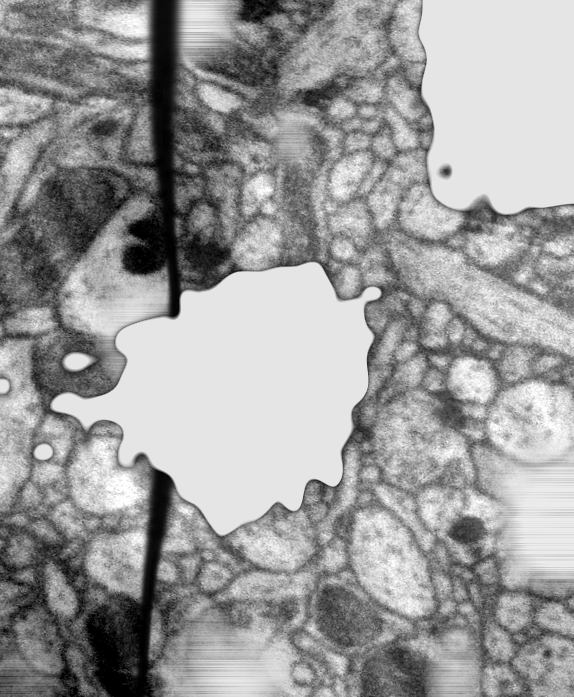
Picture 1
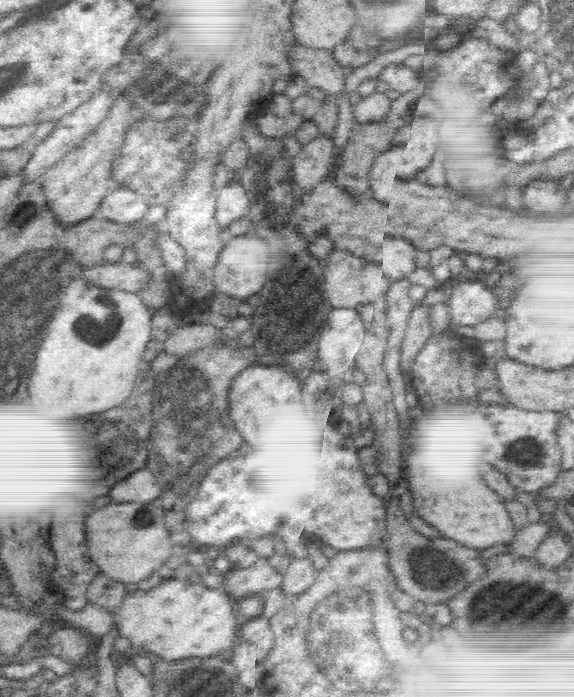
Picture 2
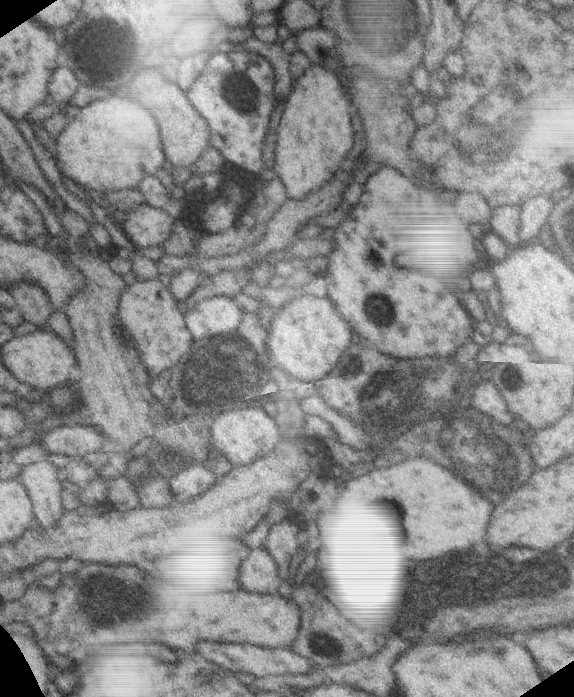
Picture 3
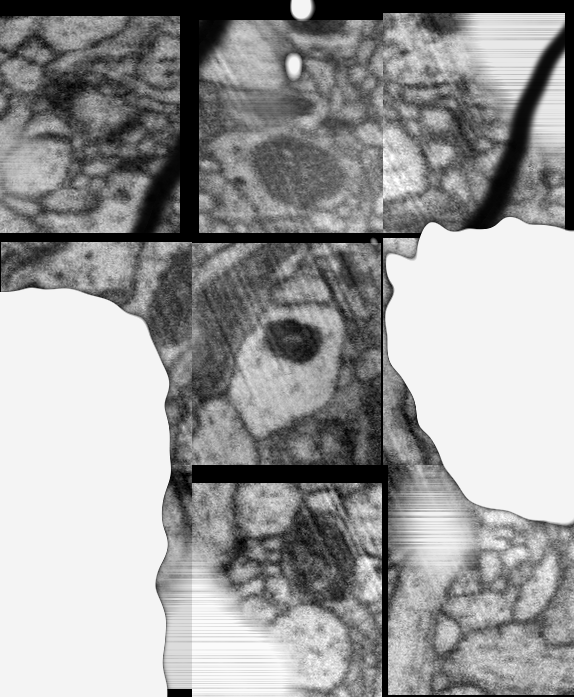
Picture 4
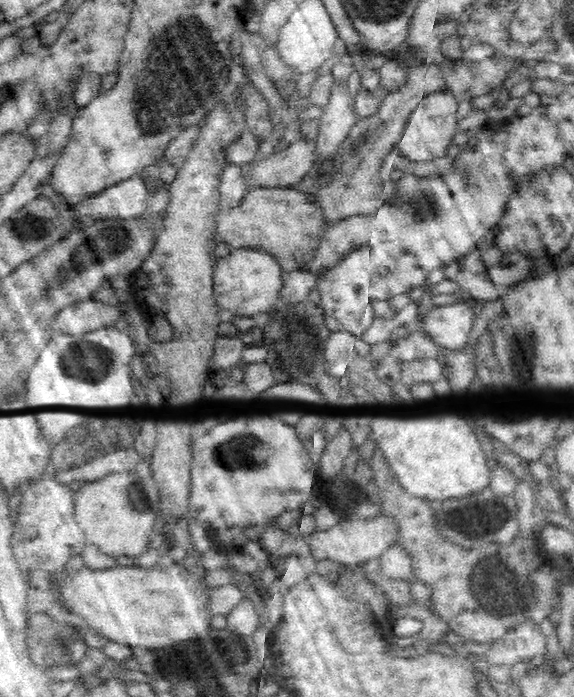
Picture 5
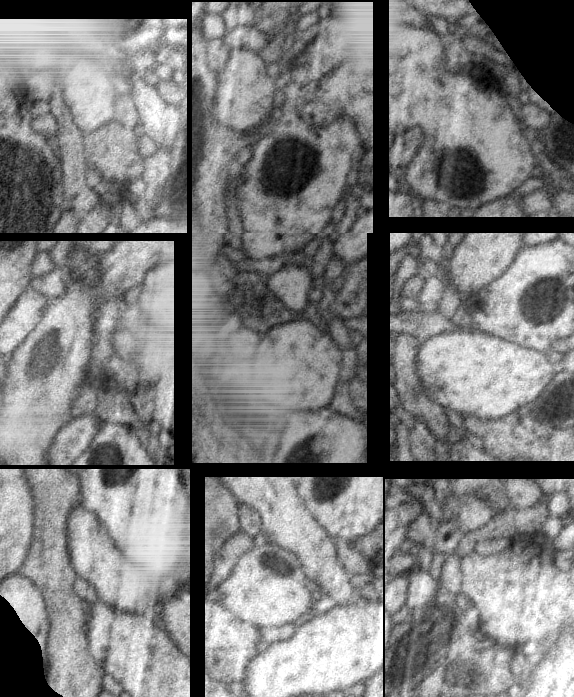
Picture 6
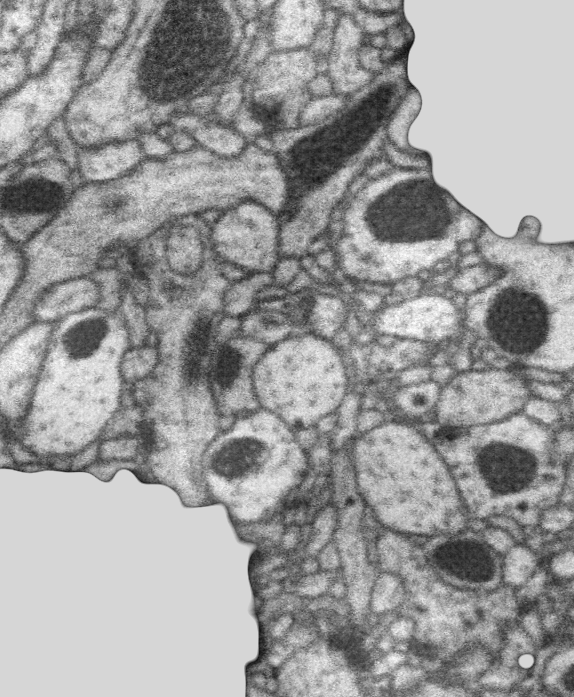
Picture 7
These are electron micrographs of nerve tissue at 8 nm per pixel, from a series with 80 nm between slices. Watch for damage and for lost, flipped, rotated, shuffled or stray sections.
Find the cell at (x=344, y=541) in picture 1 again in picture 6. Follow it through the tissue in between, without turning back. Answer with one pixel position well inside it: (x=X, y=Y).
(x=520, y=593)

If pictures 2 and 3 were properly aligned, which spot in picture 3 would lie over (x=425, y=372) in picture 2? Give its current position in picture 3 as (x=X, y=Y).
(x=225, y=218)

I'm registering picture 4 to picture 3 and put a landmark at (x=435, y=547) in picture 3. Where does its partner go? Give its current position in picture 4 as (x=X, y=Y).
(x=247, y=360)

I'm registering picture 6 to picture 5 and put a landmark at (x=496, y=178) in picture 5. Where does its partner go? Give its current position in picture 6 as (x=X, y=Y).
(x=334, y=96)

